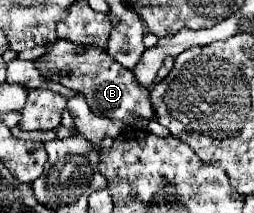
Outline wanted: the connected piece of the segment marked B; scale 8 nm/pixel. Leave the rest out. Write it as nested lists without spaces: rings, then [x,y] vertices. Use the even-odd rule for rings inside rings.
[[[57,40],[47,44],[47,52],[33,60],[35,68],[41,76],[45,76],[51,82],[59,82],[65,88],[71,88],[75,92],[83,92],[89,100],[91,110],[97,114],[105,114],[107,118],[115,118],[121,122],[131,122],[137,116],[153,118],[153,108],[149,102],[149,90],[137,84],[131,70],[125,70],[123,66],[117,66],[113,58],[105,50],[97,50],[97,46],[83,46],[67,40]],[[59,72],[69,72],[67,76],[61,76]]]

